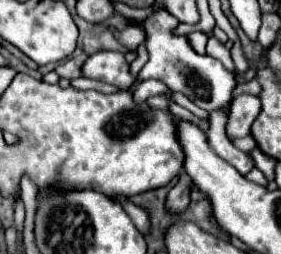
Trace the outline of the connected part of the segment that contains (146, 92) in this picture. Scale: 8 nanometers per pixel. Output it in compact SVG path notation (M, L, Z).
M148 79L148 81L142 81L136 91L134 91L134 101L136 103L142 103L146 101L148 97L154 97L156 95L168 95L170 93L168 87L160 81L154 81L154 79Z

